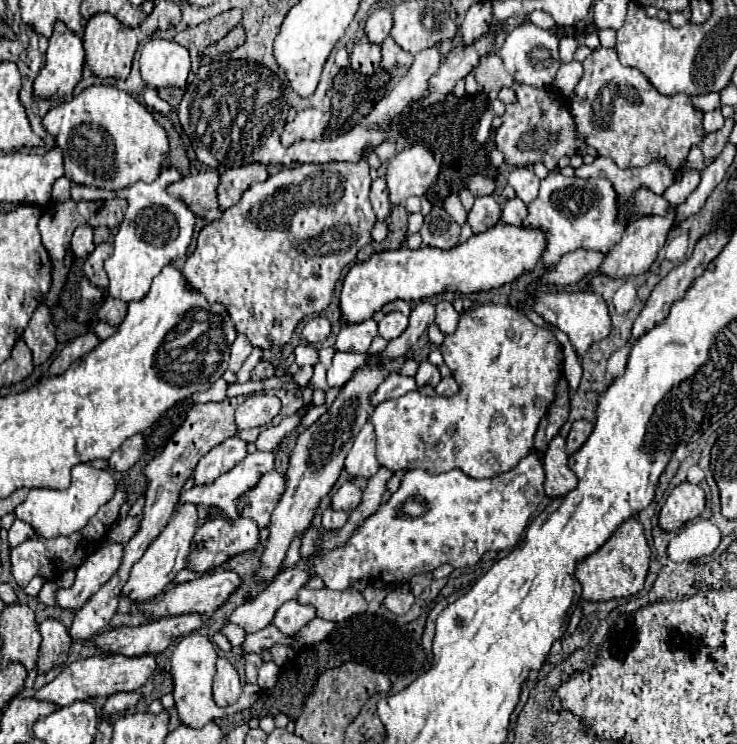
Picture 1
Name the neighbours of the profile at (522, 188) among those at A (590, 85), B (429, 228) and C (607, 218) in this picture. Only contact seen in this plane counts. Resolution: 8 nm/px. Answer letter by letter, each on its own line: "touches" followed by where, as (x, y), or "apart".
A: apart
B: apart
C: touches (537, 193)

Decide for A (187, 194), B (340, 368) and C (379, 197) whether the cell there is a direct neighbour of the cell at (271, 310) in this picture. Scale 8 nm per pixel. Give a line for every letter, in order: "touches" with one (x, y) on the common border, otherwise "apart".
A: touches (216, 219)
B: apart
C: touches (371, 203)

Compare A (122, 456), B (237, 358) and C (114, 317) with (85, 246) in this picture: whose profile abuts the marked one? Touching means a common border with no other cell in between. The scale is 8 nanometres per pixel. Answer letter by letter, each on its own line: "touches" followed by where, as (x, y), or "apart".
A: apart
B: apart
C: apart

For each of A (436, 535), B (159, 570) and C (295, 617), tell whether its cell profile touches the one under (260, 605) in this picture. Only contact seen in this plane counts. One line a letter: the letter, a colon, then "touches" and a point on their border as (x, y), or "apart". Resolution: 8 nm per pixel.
A: touches (307, 569)
B: apart
C: touches (279, 607)

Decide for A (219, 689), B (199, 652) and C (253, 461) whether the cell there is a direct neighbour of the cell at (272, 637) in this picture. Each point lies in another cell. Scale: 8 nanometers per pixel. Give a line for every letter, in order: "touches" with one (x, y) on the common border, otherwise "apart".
A: apart
B: apart
C: apart

